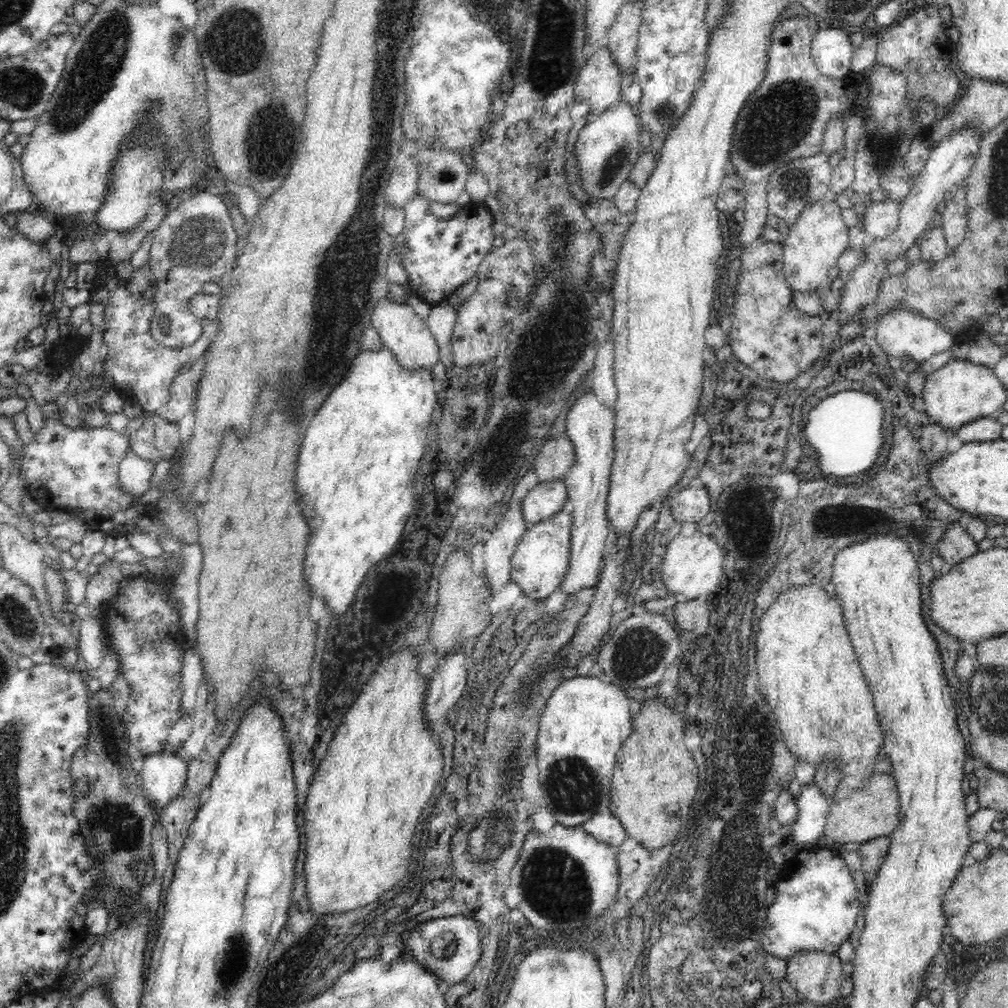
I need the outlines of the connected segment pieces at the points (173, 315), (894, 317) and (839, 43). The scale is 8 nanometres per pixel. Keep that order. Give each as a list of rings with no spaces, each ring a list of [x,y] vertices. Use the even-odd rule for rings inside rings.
[[[207,186],[190,199],[175,204],[159,224],[148,259],[156,280],[156,296],[153,297],[156,319],[151,324],[151,335],[158,344],[179,349],[194,344],[200,336],[201,326],[189,310],[189,303],[195,294],[202,293],[206,283],[219,281],[226,266],[230,266],[238,254],[236,242],[239,237],[235,234],[230,213],[226,202]],[[164,316],[170,319],[170,332],[160,328]]]
[[[895,307],[887,314],[884,314],[878,321],[874,322],[877,329],[876,339],[882,345],[884,351],[892,358],[898,360],[912,360],[921,364],[924,360],[932,358],[934,354],[944,352],[955,344],[954,336],[951,335],[938,322],[926,319],[917,313]]]
[[[817,28],[811,42],[811,55],[818,70],[830,78],[844,78],[852,64],[850,32],[836,28]]]

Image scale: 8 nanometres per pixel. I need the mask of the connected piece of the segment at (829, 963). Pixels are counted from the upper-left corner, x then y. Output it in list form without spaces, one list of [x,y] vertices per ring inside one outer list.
[[[798,951],[788,960],[786,979],[796,990],[799,998],[808,999],[816,1006],[830,1005],[838,1001],[839,990],[847,975],[842,970],[842,962],[838,953],[826,953],[824,951]]]

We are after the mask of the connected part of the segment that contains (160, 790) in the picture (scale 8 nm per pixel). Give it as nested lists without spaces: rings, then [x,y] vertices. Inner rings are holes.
[[[160,751],[143,758],[139,772],[141,788],[157,812],[168,806],[184,786],[187,762],[176,753]]]

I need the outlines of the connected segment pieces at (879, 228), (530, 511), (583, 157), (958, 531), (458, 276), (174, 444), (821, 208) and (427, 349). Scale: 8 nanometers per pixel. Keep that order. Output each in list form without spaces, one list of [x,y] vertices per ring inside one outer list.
[[[890,200],[874,202],[860,210],[864,233],[872,240],[885,240],[896,233],[900,220],[901,204]]]
[[[564,479],[538,483],[522,501],[521,509],[528,526],[536,525],[547,518],[552,518],[559,510],[568,507],[567,486]]]
[[[620,100],[600,113],[596,120],[587,122],[580,130],[574,145],[574,154],[580,170],[580,184],[588,196],[595,199],[613,198],[618,187],[628,181],[642,148],[641,128],[636,115],[635,106]]]
[[[950,523],[938,541],[941,558],[955,567],[962,559],[978,552],[977,542],[968,534],[962,523]]]
[[[411,201],[404,206],[404,245],[406,250],[400,257],[402,266],[408,273],[408,282],[415,295],[429,304],[438,304],[447,300],[457,288],[462,287],[479,270],[479,265],[490,254],[498,241],[492,232],[493,214],[488,205],[472,202],[462,208],[448,219],[437,217],[432,213],[424,201]]]
[[[144,413],[143,425],[129,438],[131,450],[153,463],[169,460],[183,445],[178,423],[170,424],[161,413]]]
[[[824,199],[806,209],[789,228],[788,238],[782,244],[782,272],[788,286],[794,291],[808,293],[825,287],[830,268],[849,246],[849,228],[842,220],[842,210],[836,202]]]
[[[387,298],[380,300],[374,306],[371,325],[377,330],[383,346],[395,355],[399,365],[406,370],[416,370],[416,368],[431,370],[439,361],[439,346],[436,339],[432,336],[427,322],[424,322],[410,305],[396,304]]]

